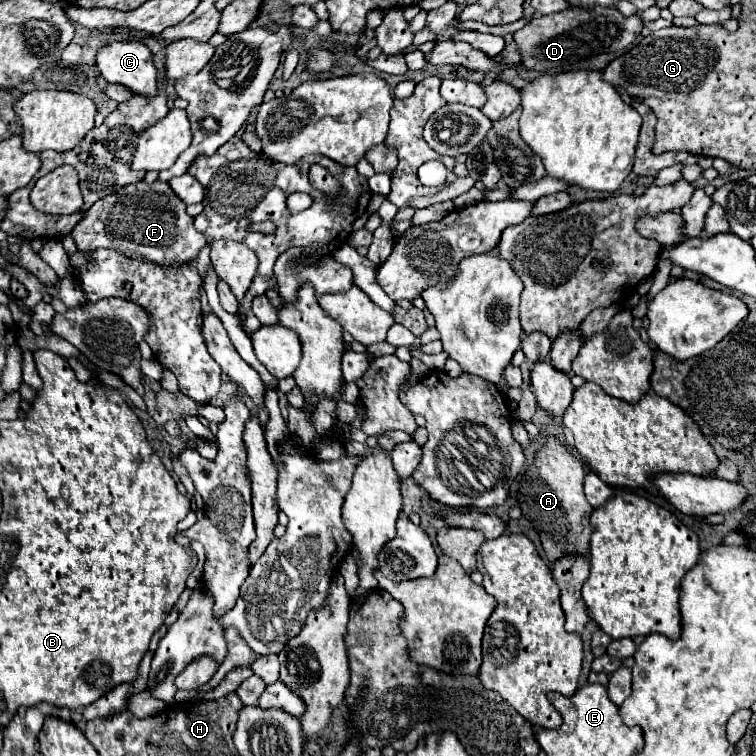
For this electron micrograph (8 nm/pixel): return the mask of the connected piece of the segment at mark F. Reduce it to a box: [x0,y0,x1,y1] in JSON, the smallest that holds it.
[72,180,208,266]

